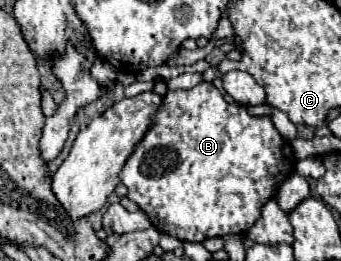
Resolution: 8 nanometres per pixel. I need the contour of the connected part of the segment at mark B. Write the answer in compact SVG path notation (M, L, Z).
M201 81L193 89L169 91L163 97L151 127L127 159L119 179L127 187L127 197L147 213L161 233L177 237L179 241L201 243L209 237L245 235L249 227L257 223L261 207L273 199L281 183L295 173L295 163L291 145L279 135L267 115L249 115L245 105L227 103L213 83Z

